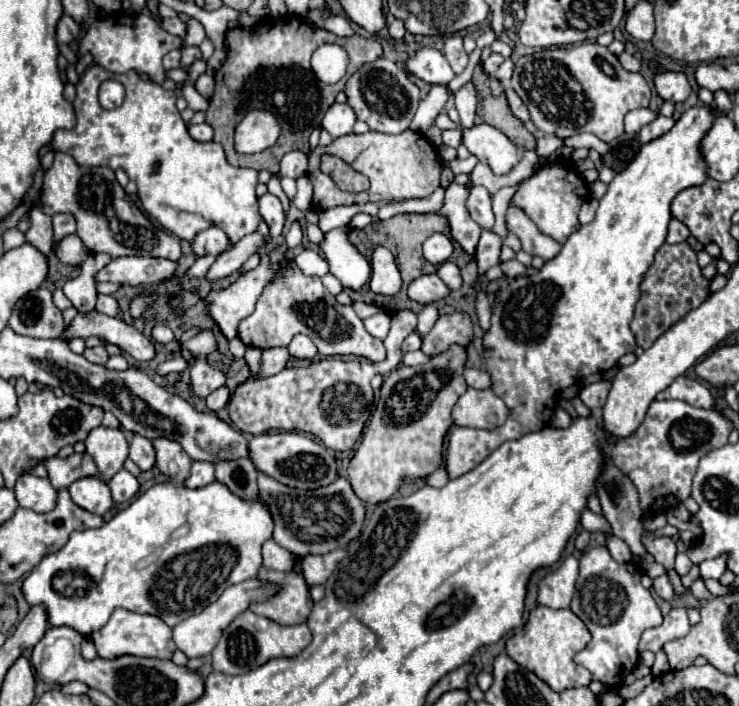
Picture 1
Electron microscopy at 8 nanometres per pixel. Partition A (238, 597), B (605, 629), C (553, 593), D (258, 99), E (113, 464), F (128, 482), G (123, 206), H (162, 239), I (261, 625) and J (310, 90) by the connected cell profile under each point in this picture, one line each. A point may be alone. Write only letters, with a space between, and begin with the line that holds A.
A
B
C
D J
E
F
G H
I

